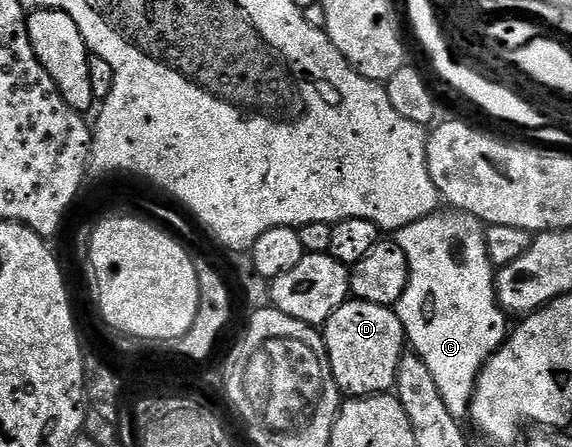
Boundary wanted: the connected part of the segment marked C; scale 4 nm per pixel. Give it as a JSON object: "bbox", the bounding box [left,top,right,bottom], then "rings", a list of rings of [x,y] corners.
{"bbox":[396,208,508,419],"rings":[[[442,208],[433,214],[416,220],[412,224],[408,224],[404,229],[397,231],[396,240],[400,244],[400,248],[404,248],[404,256],[408,256],[408,268],[410,269],[408,288],[396,307],[398,319],[406,333],[406,341],[409,349],[417,354],[418,359],[428,368],[428,372],[432,372],[432,380],[436,380],[436,388],[440,388],[440,396],[444,400],[444,405],[447,406],[448,412],[452,412],[452,416],[456,419],[465,419],[470,413],[470,400],[474,396],[474,385],[478,383],[478,373],[480,373],[482,367],[486,365],[486,361],[502,347],[508,333],[508,325],[506,326],[508,315],[506,311],[499,306],[498,293],[494,291],[496,267],[491,264],[490,257],[488,256],[488,248],[486,247],[486,226],[479,218],[471,214],[465,214],[462,210]]]}

